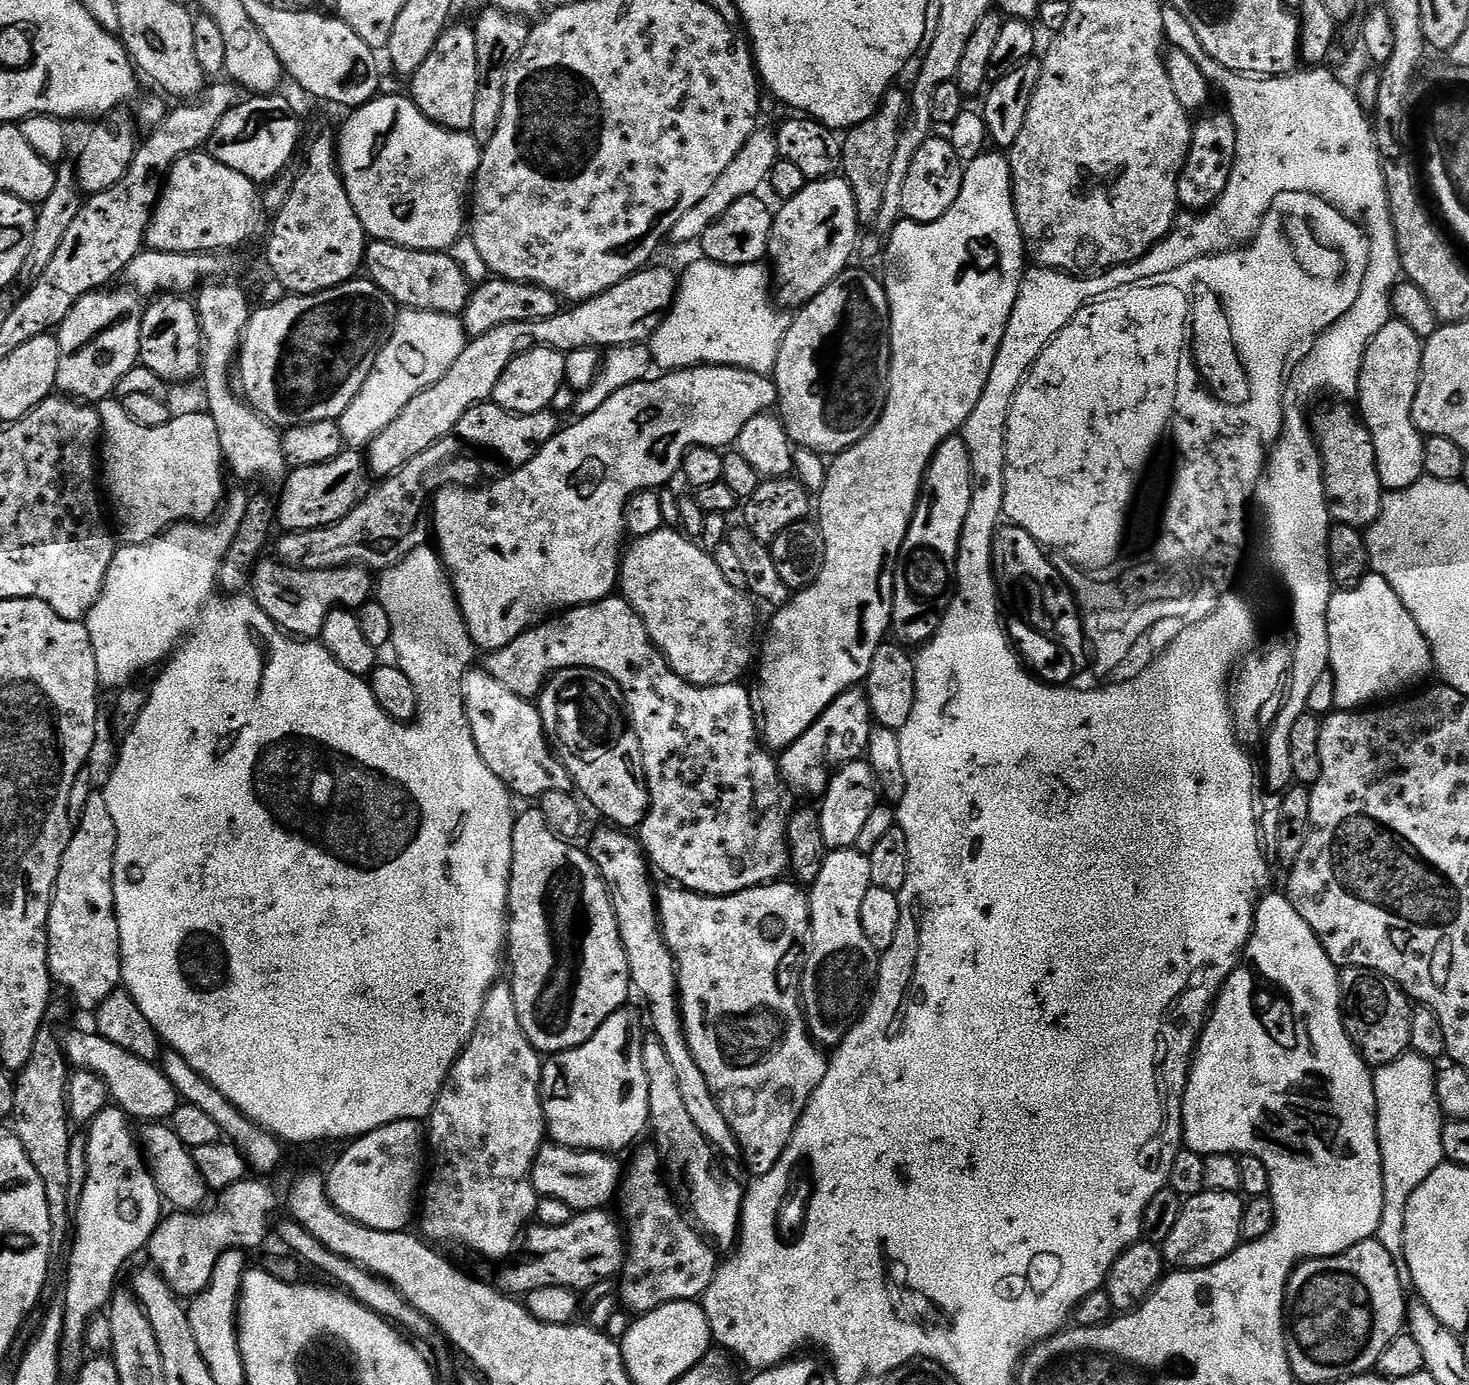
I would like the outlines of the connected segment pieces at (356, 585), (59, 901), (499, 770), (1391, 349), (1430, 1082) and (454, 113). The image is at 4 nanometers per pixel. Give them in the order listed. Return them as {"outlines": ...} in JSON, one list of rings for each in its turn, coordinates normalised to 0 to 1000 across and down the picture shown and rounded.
{"outlines":[[[[180,403],[172,412],[170,430],[194,457],[201,461],[215,461],[219,455],[219,449],[222,449],[228,439],[242,440],[251,435],[255,427],[253,417],[250,410],[240,409],[206,413],[187,403]]],[[[63,570],[59,576],[59,582],[53,591],[45,615],[42,617],[42,622],[39,628],[38,639],[35,643],[34,660],[33,661],[33,700],[36,708],[41,710],[49,718],[48,724],[60,732],[65,731],[65,728],[76,716],[82,713],[82,703],[82,675],[80,674],[80,663],[76,645],[78,634],[78,614],[79,613],[79,600],[78,591],[75,591],[75,585],[72,582],[70,571]]],[[[320,484],[316,487],[314,501],[317,518],[323,530],[325,544],[328,544],[331,553],[339,559],[346,572],[352,575],[366,576],[369,573],[374,573],[374,570],[390,571],[389,560],[385,553],[383,553],[381,547],[376,542],[367,510],[361,505],[344,498],[342,492],[329,484]]],[[[950,230],[946,231],[943,235],[941,235],[941,238],[935,243],[935,244],[932,247],[930,253],[930,256],[928,256],[927,267],[925,268],[925,282],[923,285],[923,290],[925,290],[926,295],[924,294],[924,297],[926,301],[926,304],[931,308],[931,313],[933,313],[933,318],[935,319],[936,325],[936,335],[938,336],[938,344],[939,348],[943,355],[951,355],[953,353],[957,353],[958,351],[961,351],[963,348],[967,346],[969,343],[970,338],[970,322],[969,322],[969,315],[965,308],[963,308],[962,305],[962,290],[963,287],[965,287],[965,280],[967,278],[967,271],[967,261],[968,256],[969,255],[969,245],[963,241],[963,238],[960,235],[957,235],[954,231]]],[[[956,761],[936,772],[934,778],[937,791],[937,818],[942,843],[941,882],[936,895],[946,903],[949,914],[952,914],[952,923],[956,929],[961,926],[960,914],[956,908],[957,871],[960,868],[960,862],[963,862],[973,848],[976,848],[980,840],[984,840],[982,816],[984,809],[978,792],[978,775],[975,766],[969,762]]],[[[310,17],[303,20],[295,36],[293,36],[293,42],[290,42],[290,45],[287,45],[287,48],[285,48],[283,53],[279,56],[279,71],[295,90],[307,95],[317,95],[323,88],[323,75],[327,61],[325,30],[323,19]]]]}

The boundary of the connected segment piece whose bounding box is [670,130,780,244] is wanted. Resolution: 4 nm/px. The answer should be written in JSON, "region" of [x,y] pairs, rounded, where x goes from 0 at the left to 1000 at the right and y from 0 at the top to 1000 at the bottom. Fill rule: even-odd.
{"region":[[[515,95],[508,103],[508,105],[502,108],[500,117],[494,120],[494,123],[489,127],[489,131],[486,131],[486,134],[481,139],[481,143],[478,143],[478,146],[475,146],[475,149],[471,149],[468,154],[464,155],[462,160],[459,160],[456,173],[460,176],[468,176],[470,173],[471,175],[476,174],[477,170],[481,169],[481,166],[483,166],[483,163],[486,163],[486,160],[489,160],[489,157],[491,157],[491,155],[494,155],[494,152],[500,149],[500,146],[502,146],[502,143],[514,142],[518,138],[517,136],[519,133],[521,135],[523,132],[526,121],[528,119],[530,113],[531,109],[528,105],[528,97],[525,95]]]}

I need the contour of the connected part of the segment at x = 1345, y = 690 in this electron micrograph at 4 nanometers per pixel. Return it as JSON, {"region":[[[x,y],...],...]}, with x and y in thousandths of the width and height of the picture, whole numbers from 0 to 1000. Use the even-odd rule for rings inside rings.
{"region":[[[932,414],[928,416],[920,425],[907,427],[903,443],[904,463],[905,464],[905,478],[904,482],[908,490],[908,508],[912,513],[926,513],[933,509],[939,503],[948,503],[955,497],[961,495],[963,491],[969,491],[976,485],[975,470],[965,455],[965,449],[954,438],[952,429],[943,420],[943,417]]]}

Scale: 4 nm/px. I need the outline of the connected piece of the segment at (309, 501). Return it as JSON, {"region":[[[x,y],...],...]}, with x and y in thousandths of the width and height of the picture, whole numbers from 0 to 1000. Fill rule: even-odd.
{"region":[[[235,325],[230,331],[219,334],[216,336],[198,339],[190,353],[191,355],[188,364],[188,378],[192,380],[193,384],[205,384],[225,380],[236,374],[236,371],[238,371],[238,368],[248,357],[248,344],[249,344],[249,332],[242,325]]]}

